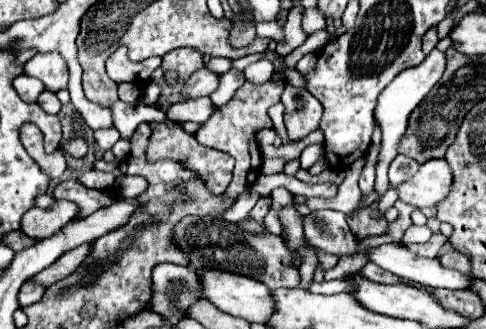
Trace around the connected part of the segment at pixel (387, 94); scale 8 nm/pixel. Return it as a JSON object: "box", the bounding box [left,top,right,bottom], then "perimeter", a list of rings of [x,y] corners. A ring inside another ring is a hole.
{"box":[370,49,446,211],"perimeter":[[[434,49],[426,57],[424,63],[420,63],[418,67],[412,67],[412,69],[406,69],[406,71],[398,73],[398,77],[390,85],[386,85],[384,91],[380,93],[378,105],[376,105],[376,111],[374,111],[374,117],[376,117],[376,121],[378,121],[380,129],[382,129],[382,149],[380,149],[380,155],[378,155],[378,161],[376,161],[376,183],[374,183],[374,191],[378,193],[378,199],[370,205],[372,211],[378,211],[378,203],[380,203],[382,195],[390,187],[390,183],[388,183],[388,167],[390,167],[392,159],[398,155],[398,143],[400,143],[400,137],[406,133],[408,117],[416,109],[416,105],[428,95],[428,91],[436,85],[436,81],[442,77],[444,67],[446,67],[444,53],[440,53],[438,49]]]}

